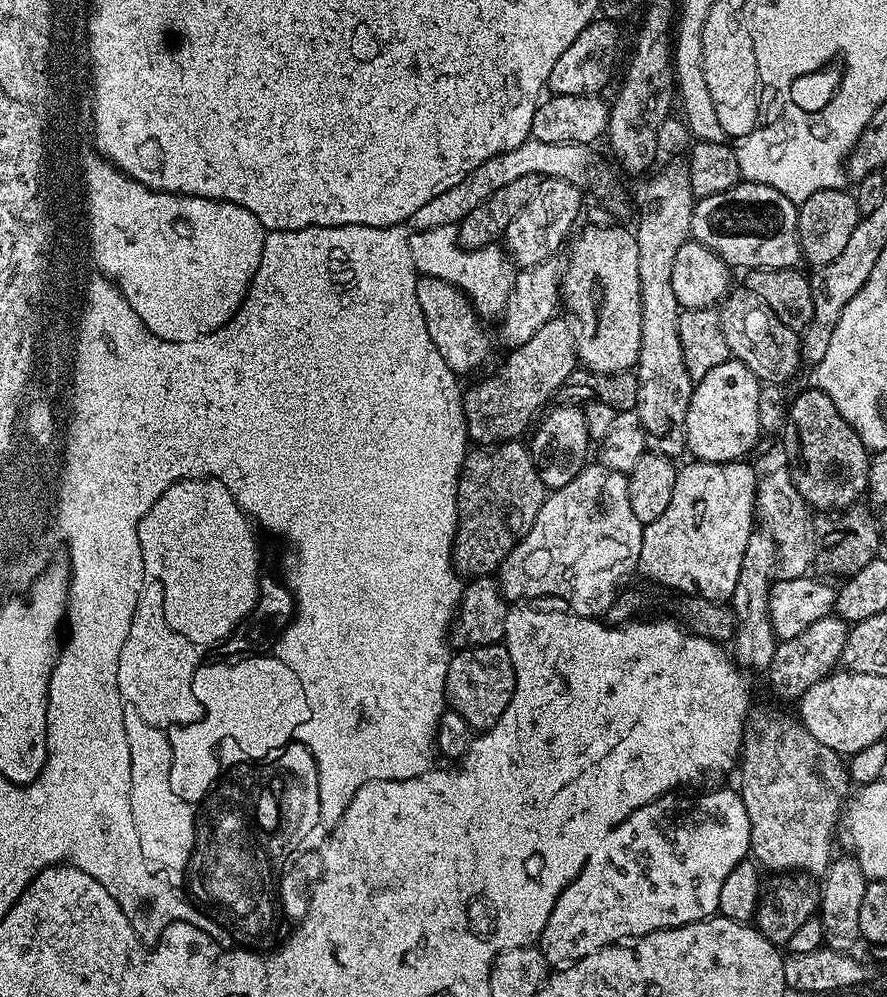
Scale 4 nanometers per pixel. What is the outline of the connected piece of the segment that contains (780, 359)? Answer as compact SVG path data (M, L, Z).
M729 291L718 308L731 359L742 362L765 384L787 385L787 380L802 368L801 337L797 329L786 326L782 318L754 293L736 291Z

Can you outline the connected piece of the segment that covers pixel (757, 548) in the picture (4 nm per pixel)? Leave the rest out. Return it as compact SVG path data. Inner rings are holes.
M753 530L750 542L746 542L746 554L742 554L742 570L738 570L738 586L734 586L734 594L730 601L732 613L736 616L736 632L730 641L730 655L737 665L745 670L753 670L752 668L766 670L774 658L778 641L770 622L768 592L776 575L776 544L771 541L768 532Z

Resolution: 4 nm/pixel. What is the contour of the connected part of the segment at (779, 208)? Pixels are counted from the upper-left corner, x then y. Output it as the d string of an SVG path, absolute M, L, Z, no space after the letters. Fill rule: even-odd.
M741 182L730 190L722 190L722 194L699 197L694 206L691 239L705 244L733 269L795 268L802 260L798 238L798 205L790 202L786 194L778 194L778 190L765 184Z

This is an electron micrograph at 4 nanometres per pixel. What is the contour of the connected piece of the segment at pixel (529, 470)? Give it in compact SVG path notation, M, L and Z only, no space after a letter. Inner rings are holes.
M509 440L506 444L489 447L487 450L469 451L468 457L464 459L464 469L460 471L460 481L458 482L458 494L456 501L458 502L458 528L456 537L452 543L452 563L456 565L457 572L464 578L475 578L477 576L492 576L499 573L500 565L504 563L510 553L514 550L514 546L524 535L530 530L530 526L534 526L534 522L538 518L538 510L542 510L544 498L546 495L546 485L543 476L538 471L537 461L534 459L533 453L530 451L527 443L520 440Z

